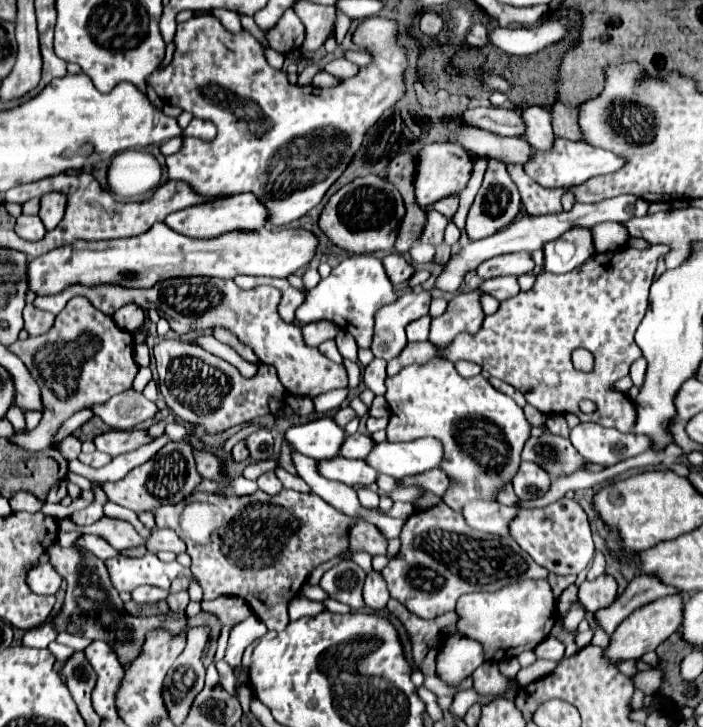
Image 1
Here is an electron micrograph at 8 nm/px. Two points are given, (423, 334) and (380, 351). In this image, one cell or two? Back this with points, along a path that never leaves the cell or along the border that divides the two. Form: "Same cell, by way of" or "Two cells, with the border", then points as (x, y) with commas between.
Two cells, with the border (407, 342), (407, 336), (405, 331), (406, 327), (411, 322), (418, 320), (418, 318), (422, 318), (428, 315)

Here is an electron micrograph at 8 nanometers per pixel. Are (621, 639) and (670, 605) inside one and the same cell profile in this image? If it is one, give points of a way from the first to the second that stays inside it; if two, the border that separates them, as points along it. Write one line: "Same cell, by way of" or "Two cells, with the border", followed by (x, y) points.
Same cell, by way of (657, 625)

